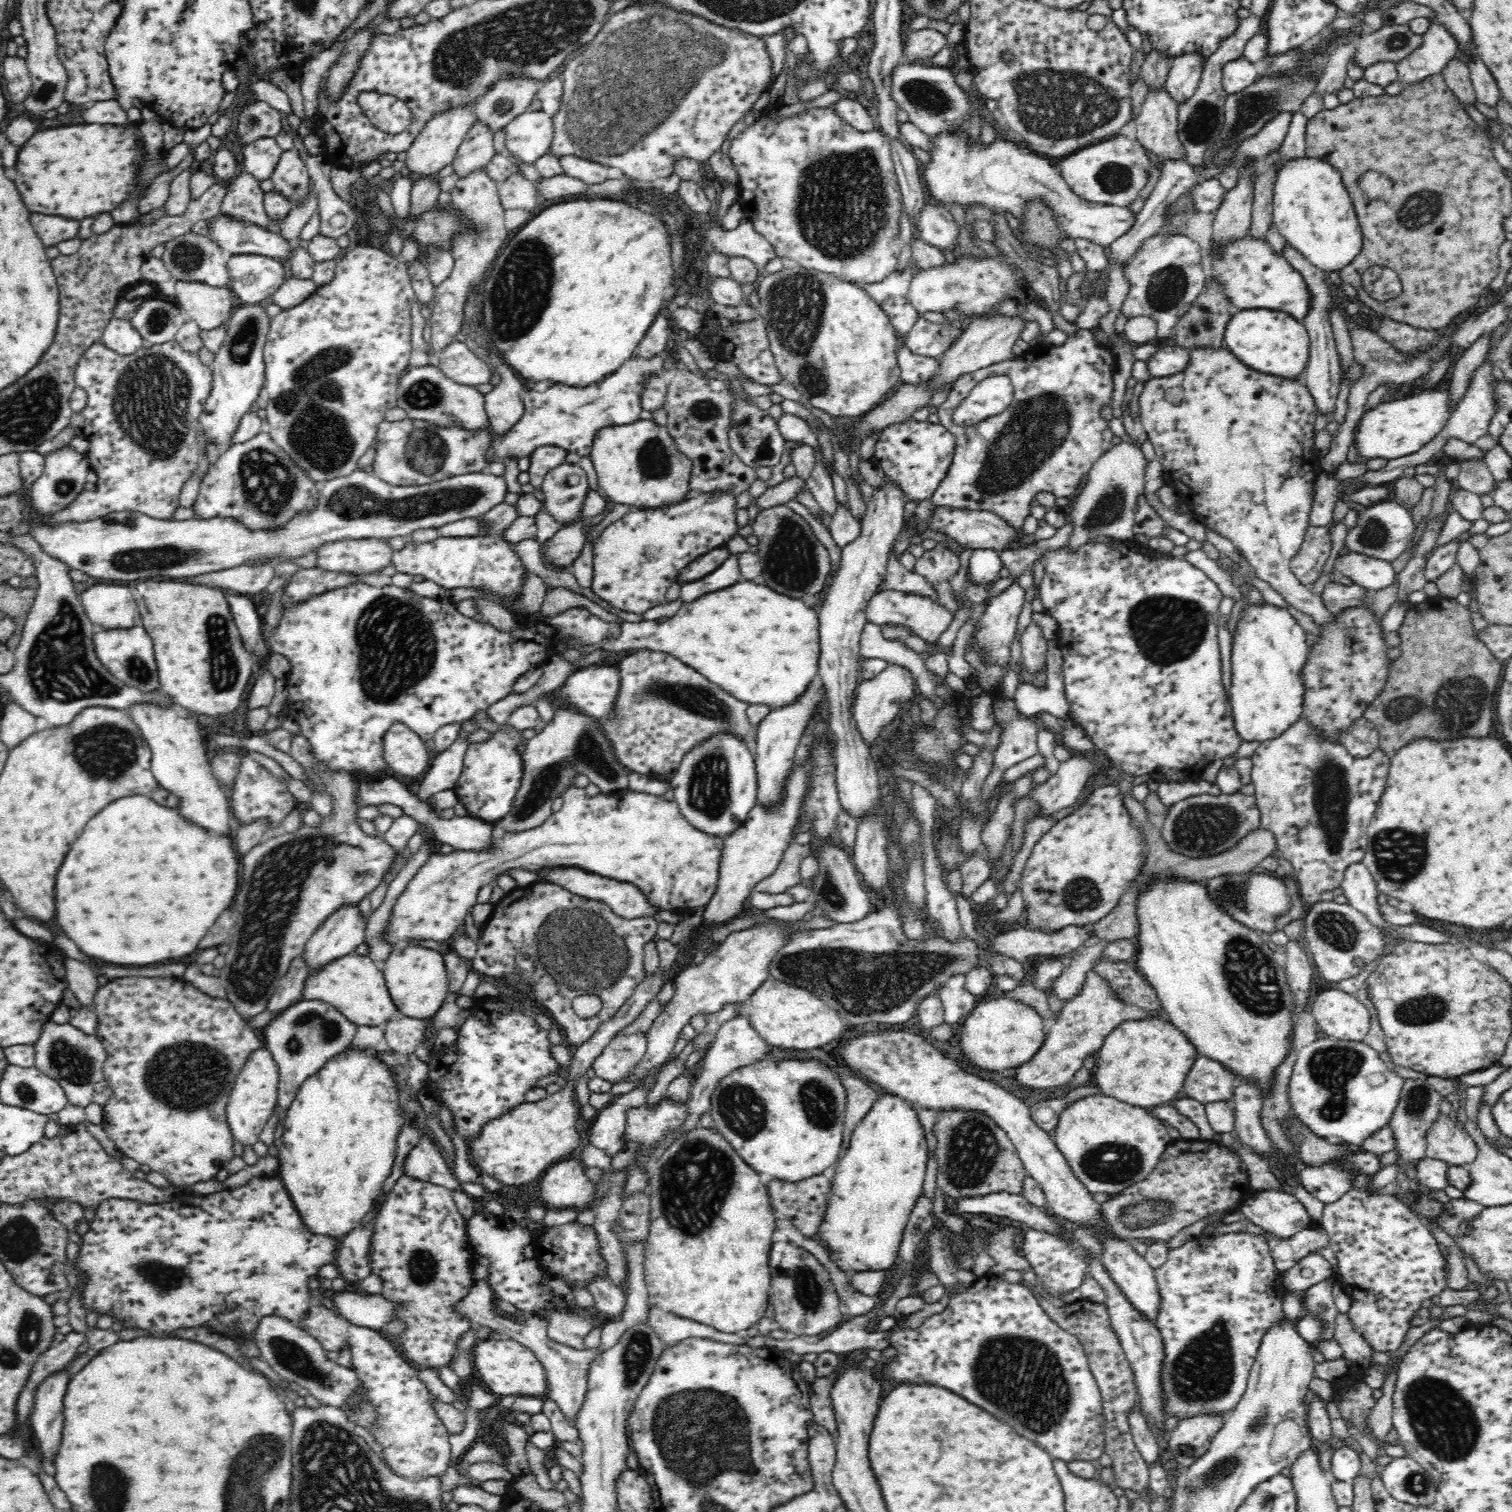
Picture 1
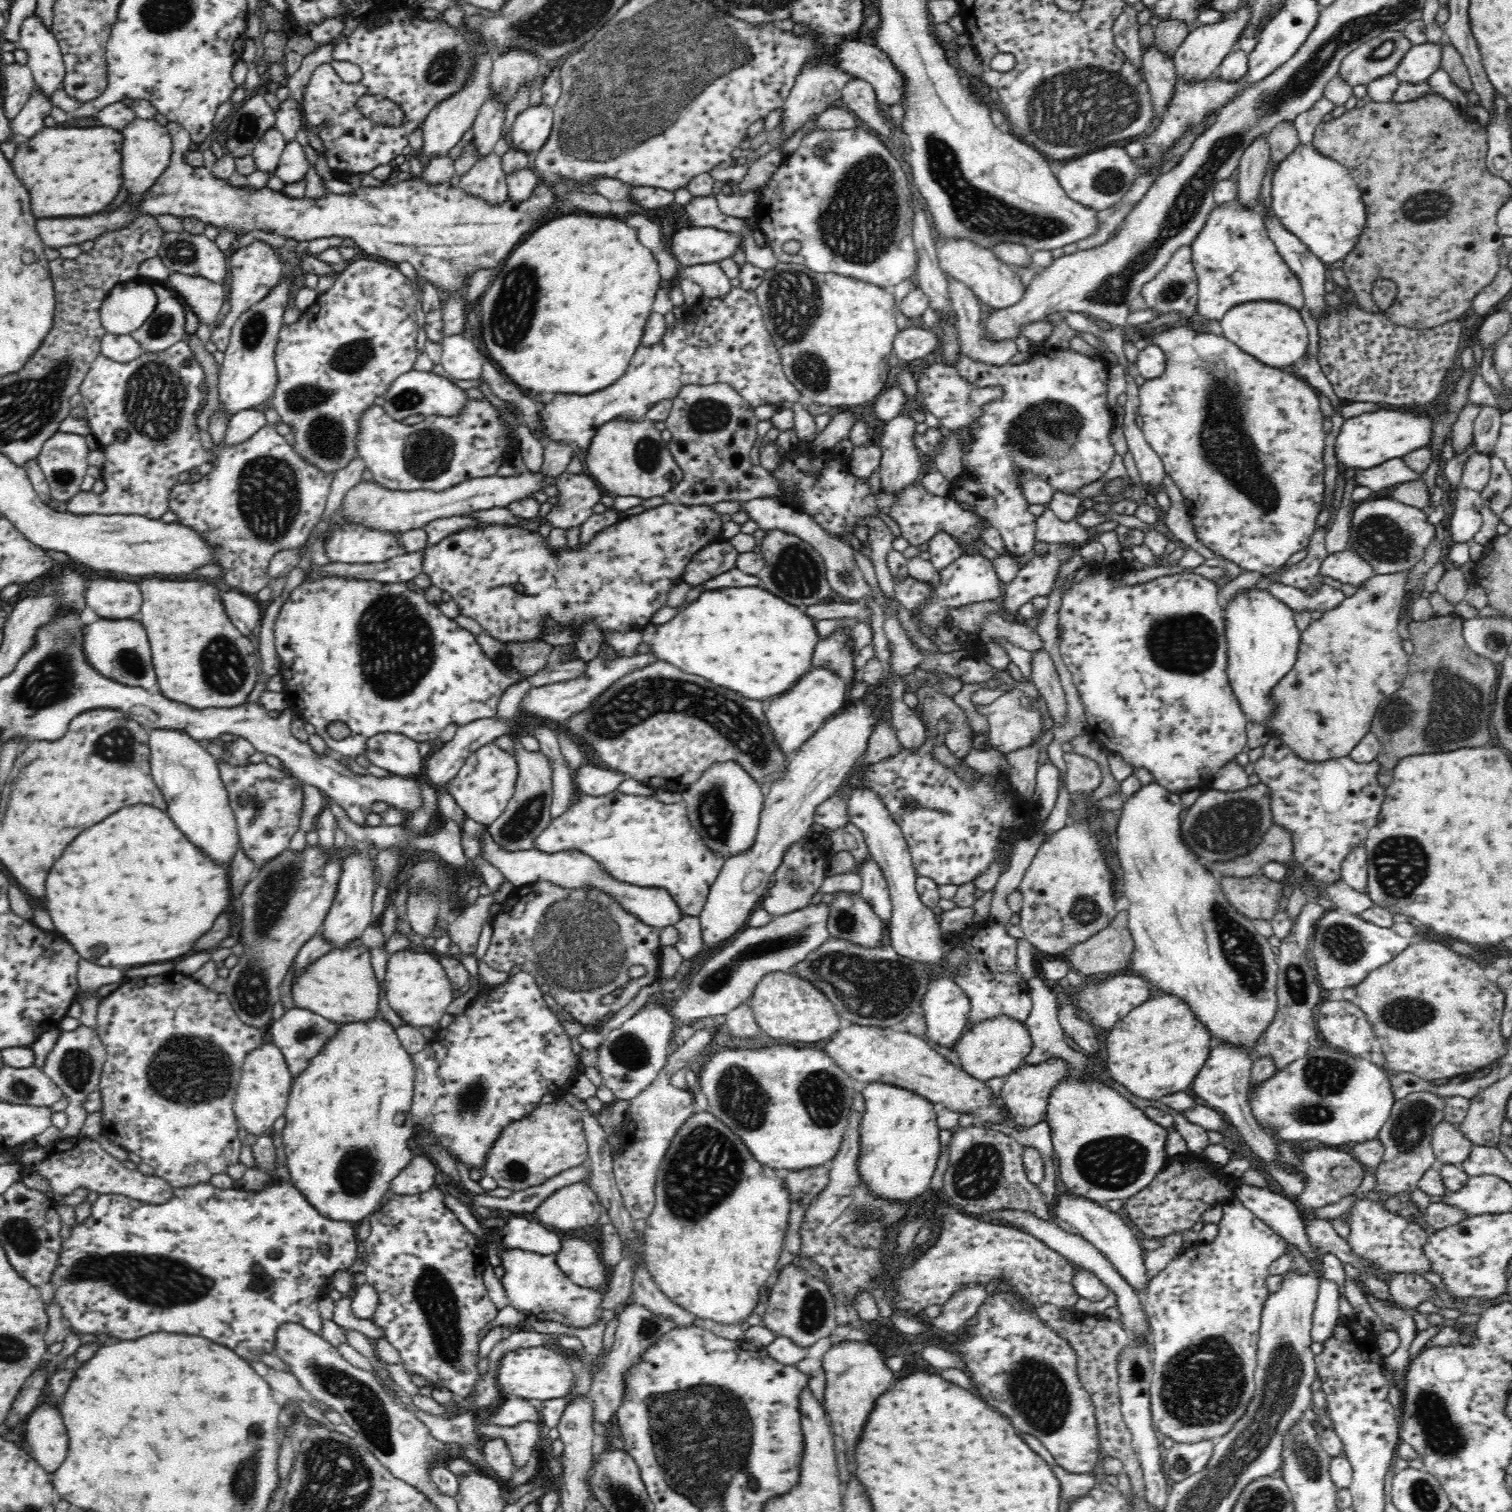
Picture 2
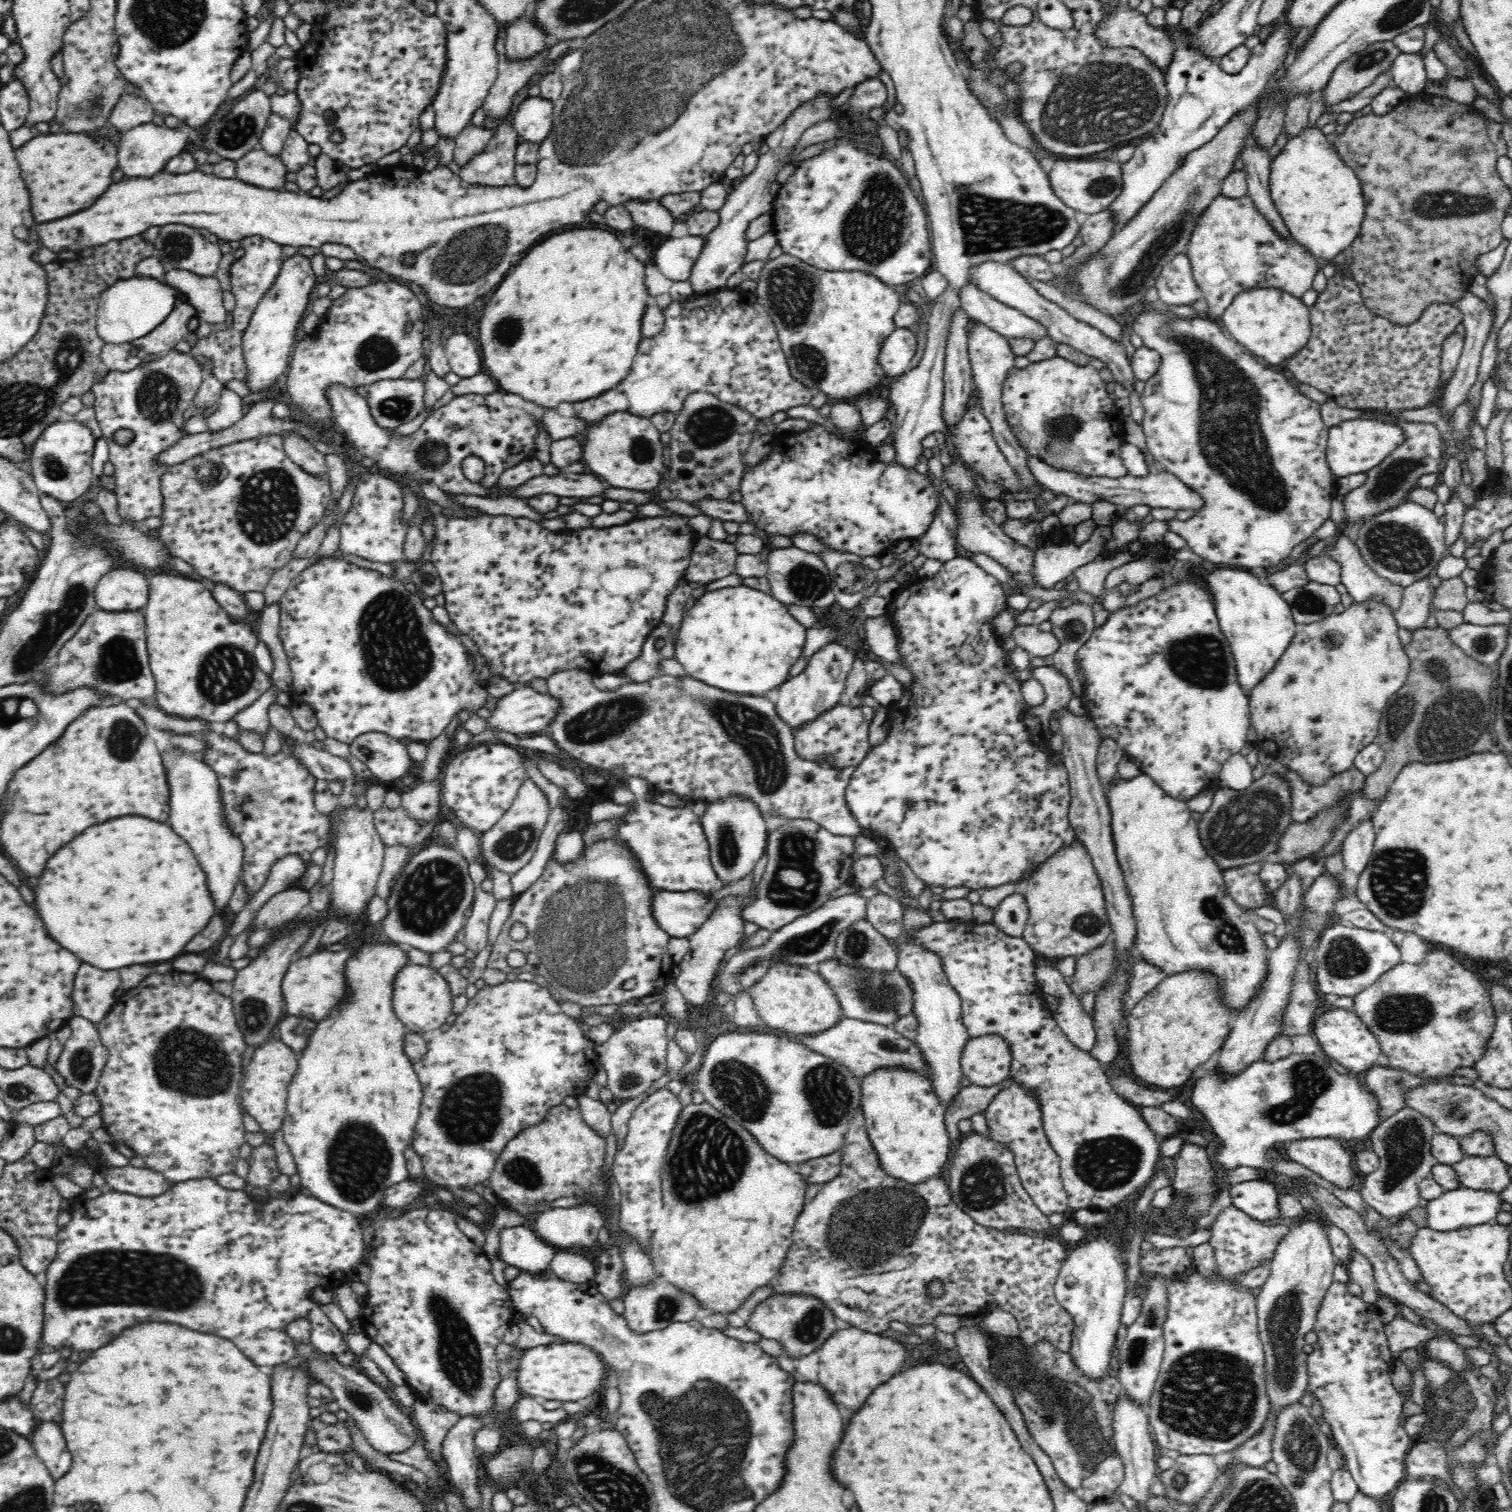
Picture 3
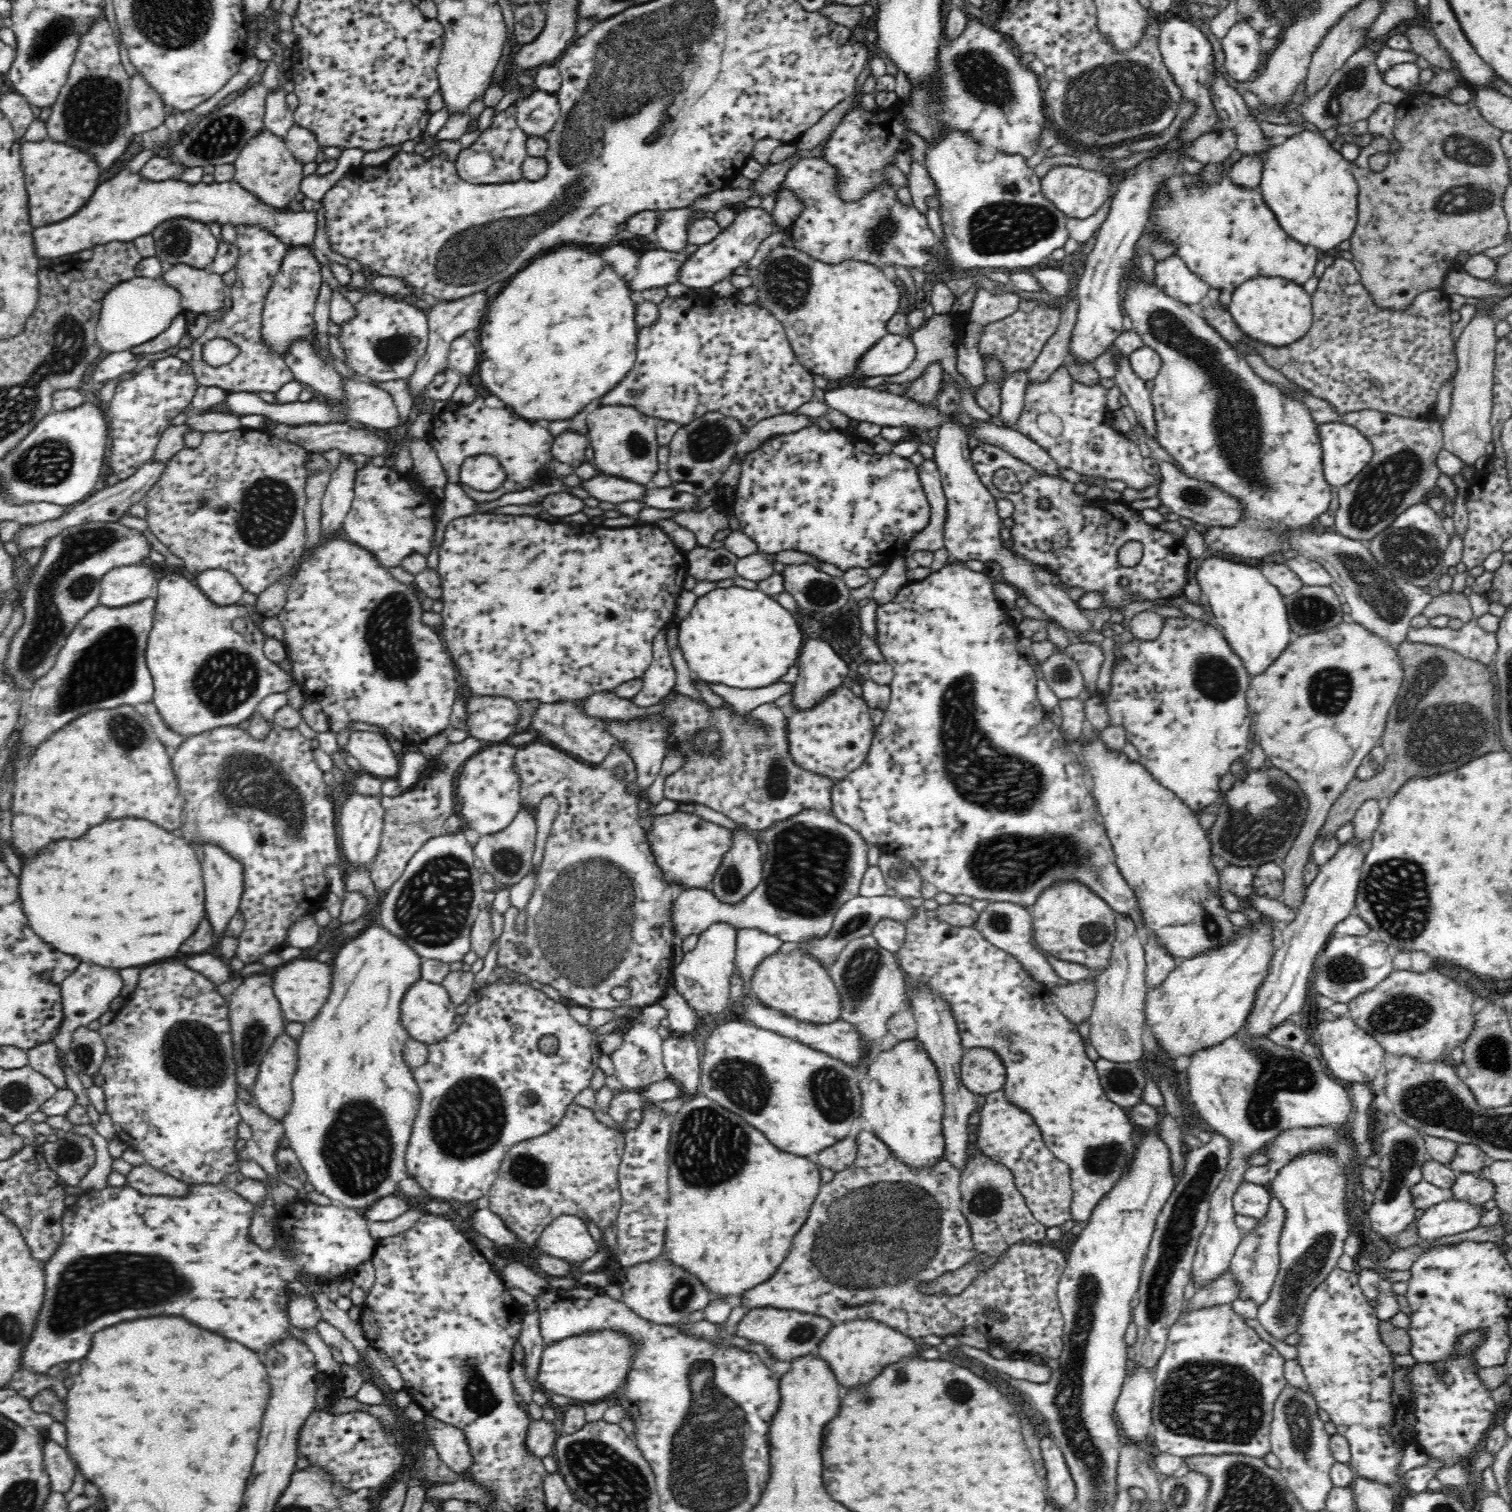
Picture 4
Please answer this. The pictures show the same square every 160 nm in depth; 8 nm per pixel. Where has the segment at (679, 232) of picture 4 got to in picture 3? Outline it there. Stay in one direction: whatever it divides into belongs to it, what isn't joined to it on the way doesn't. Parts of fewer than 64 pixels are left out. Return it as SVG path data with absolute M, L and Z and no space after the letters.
M626 199L621 202L621 205L626 212L629 212L634 225L640 225L644 229L664 237L671 236L675 217L663 206L660 206L656 199Z

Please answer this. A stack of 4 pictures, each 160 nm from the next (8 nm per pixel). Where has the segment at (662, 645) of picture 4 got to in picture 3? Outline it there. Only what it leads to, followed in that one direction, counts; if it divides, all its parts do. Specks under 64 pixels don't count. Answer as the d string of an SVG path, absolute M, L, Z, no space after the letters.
M652 636L644 639L640 652L625 666L627 679L645 681L654 675L660 675L659 668L657 668L660 654L655 647L656 640Z

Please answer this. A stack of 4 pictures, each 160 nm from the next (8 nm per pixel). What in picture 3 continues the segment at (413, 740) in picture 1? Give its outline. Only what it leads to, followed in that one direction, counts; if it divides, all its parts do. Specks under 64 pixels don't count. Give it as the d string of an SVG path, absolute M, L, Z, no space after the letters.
M380 732L358 736L350 745L349 754L372 771L373 779L383 782L407 776L414 764L404 742Z

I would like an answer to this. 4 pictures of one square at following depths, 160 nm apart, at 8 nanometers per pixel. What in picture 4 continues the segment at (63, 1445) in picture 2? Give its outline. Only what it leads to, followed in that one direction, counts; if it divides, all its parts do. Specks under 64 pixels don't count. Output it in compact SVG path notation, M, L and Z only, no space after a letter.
M44 1434L42 1442L42 1452L44 1456L44 1466L49 1474L51 1490L67 1494L76 1476L76 1464L69 1457L68 1450L60 1446L58 1442L50 1439Z

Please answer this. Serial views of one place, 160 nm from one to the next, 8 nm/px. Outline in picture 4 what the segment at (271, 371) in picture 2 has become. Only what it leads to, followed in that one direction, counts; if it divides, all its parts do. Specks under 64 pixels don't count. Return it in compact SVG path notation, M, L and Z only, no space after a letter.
M309 245L289 246L282 267L272 282L261 312L261 344L278 359L285 359L294 342L315 332L315 305L322 284L321 265Z

